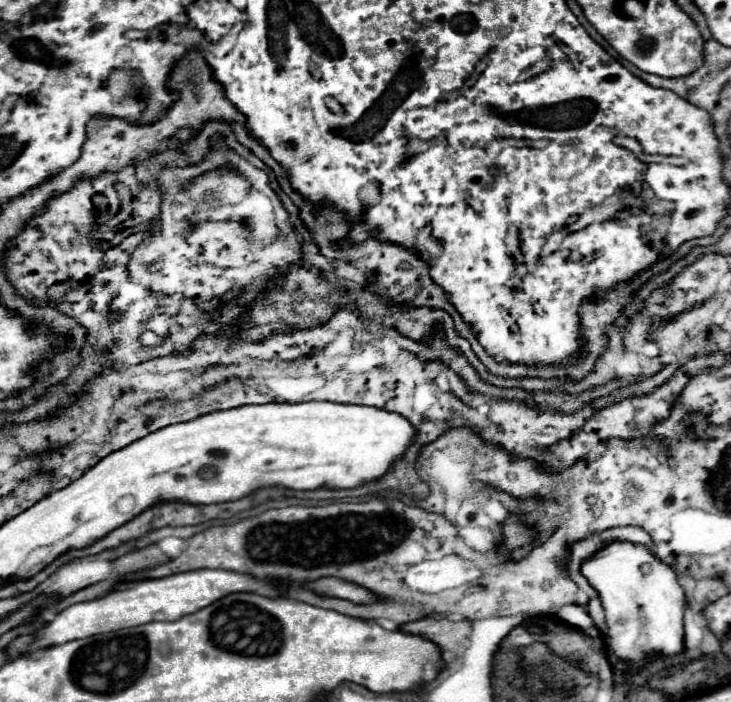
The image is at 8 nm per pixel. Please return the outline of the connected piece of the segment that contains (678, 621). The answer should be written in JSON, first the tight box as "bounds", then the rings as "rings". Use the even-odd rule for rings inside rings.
{"bounds":[583,541,685,677],"rings":[[[615,541],[595,553],[591,559],[583,563],[583,575],[601,595],[607,627],[609,627],[609,649],[617,657],[617,665],[621,667],[625,677],[639,673],[649,661],[657,657],[673,657],[683,651],[683,613],[685,613],[685,595],[677,581],[675,571],[659,561],[651,551],[641,545]]]}

